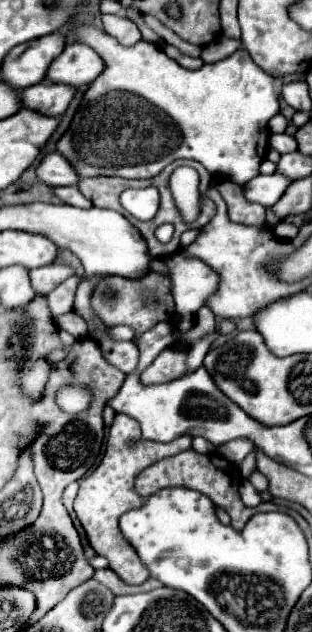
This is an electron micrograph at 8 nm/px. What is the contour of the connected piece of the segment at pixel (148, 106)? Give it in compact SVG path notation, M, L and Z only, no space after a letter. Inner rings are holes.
M78 25L74 29L74 39L76 43L92 47L104 61L104 71L88 85L70 127L56 143L56 151L66 157L80 179L100 175L150 179L174 159L188 157L200 161L212 175L222 175L238 185L260 175L258 169L266 157L270 137L268 121L278 113L278 95L274 93L274 77L264 73L264 69L248 57L246 49L238 49L224 61L204 63L200 69L192 71L178 65L154 43L138 41L136 45L126 47L94 25ZM118 141L128 141L130 145L120 149Z

